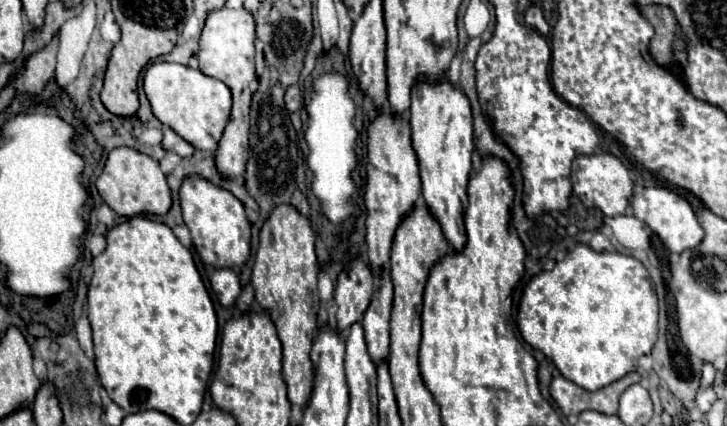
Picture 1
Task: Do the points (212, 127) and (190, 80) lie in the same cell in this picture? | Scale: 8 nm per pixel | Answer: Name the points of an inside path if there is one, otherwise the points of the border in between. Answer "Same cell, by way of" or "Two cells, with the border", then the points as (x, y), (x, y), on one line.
Same cell, by way of (207, 126)

